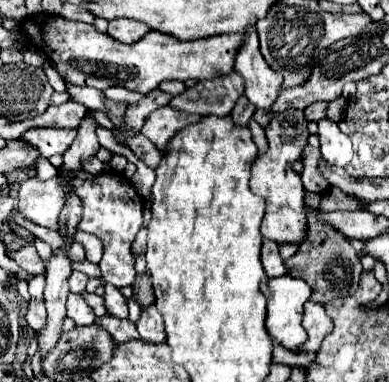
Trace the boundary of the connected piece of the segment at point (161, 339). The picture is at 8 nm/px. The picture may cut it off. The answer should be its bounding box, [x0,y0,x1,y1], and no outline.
[135,305,167,343]

